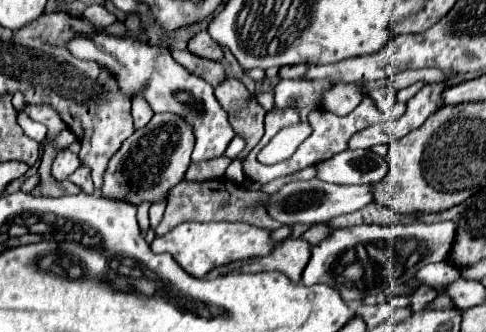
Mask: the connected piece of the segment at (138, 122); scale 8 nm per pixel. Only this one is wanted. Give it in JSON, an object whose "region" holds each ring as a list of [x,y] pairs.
{"region":[[[141,93],[137,97],[133,97],[133,121],[135,121],[135,129],[139,129],[141,125],[147,125],[151,117],[153,117],[153,111],[151,111],[149,103],[145,101],[145,97]]]}

